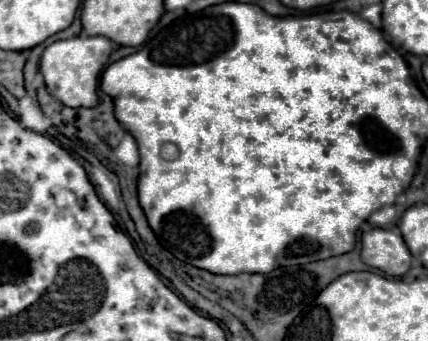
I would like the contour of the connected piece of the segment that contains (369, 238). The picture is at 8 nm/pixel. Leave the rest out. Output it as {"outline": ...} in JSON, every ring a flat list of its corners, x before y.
{"outline":[[372,228,362,234,362,262,390,276,410,270,412,256,396,228]]}

